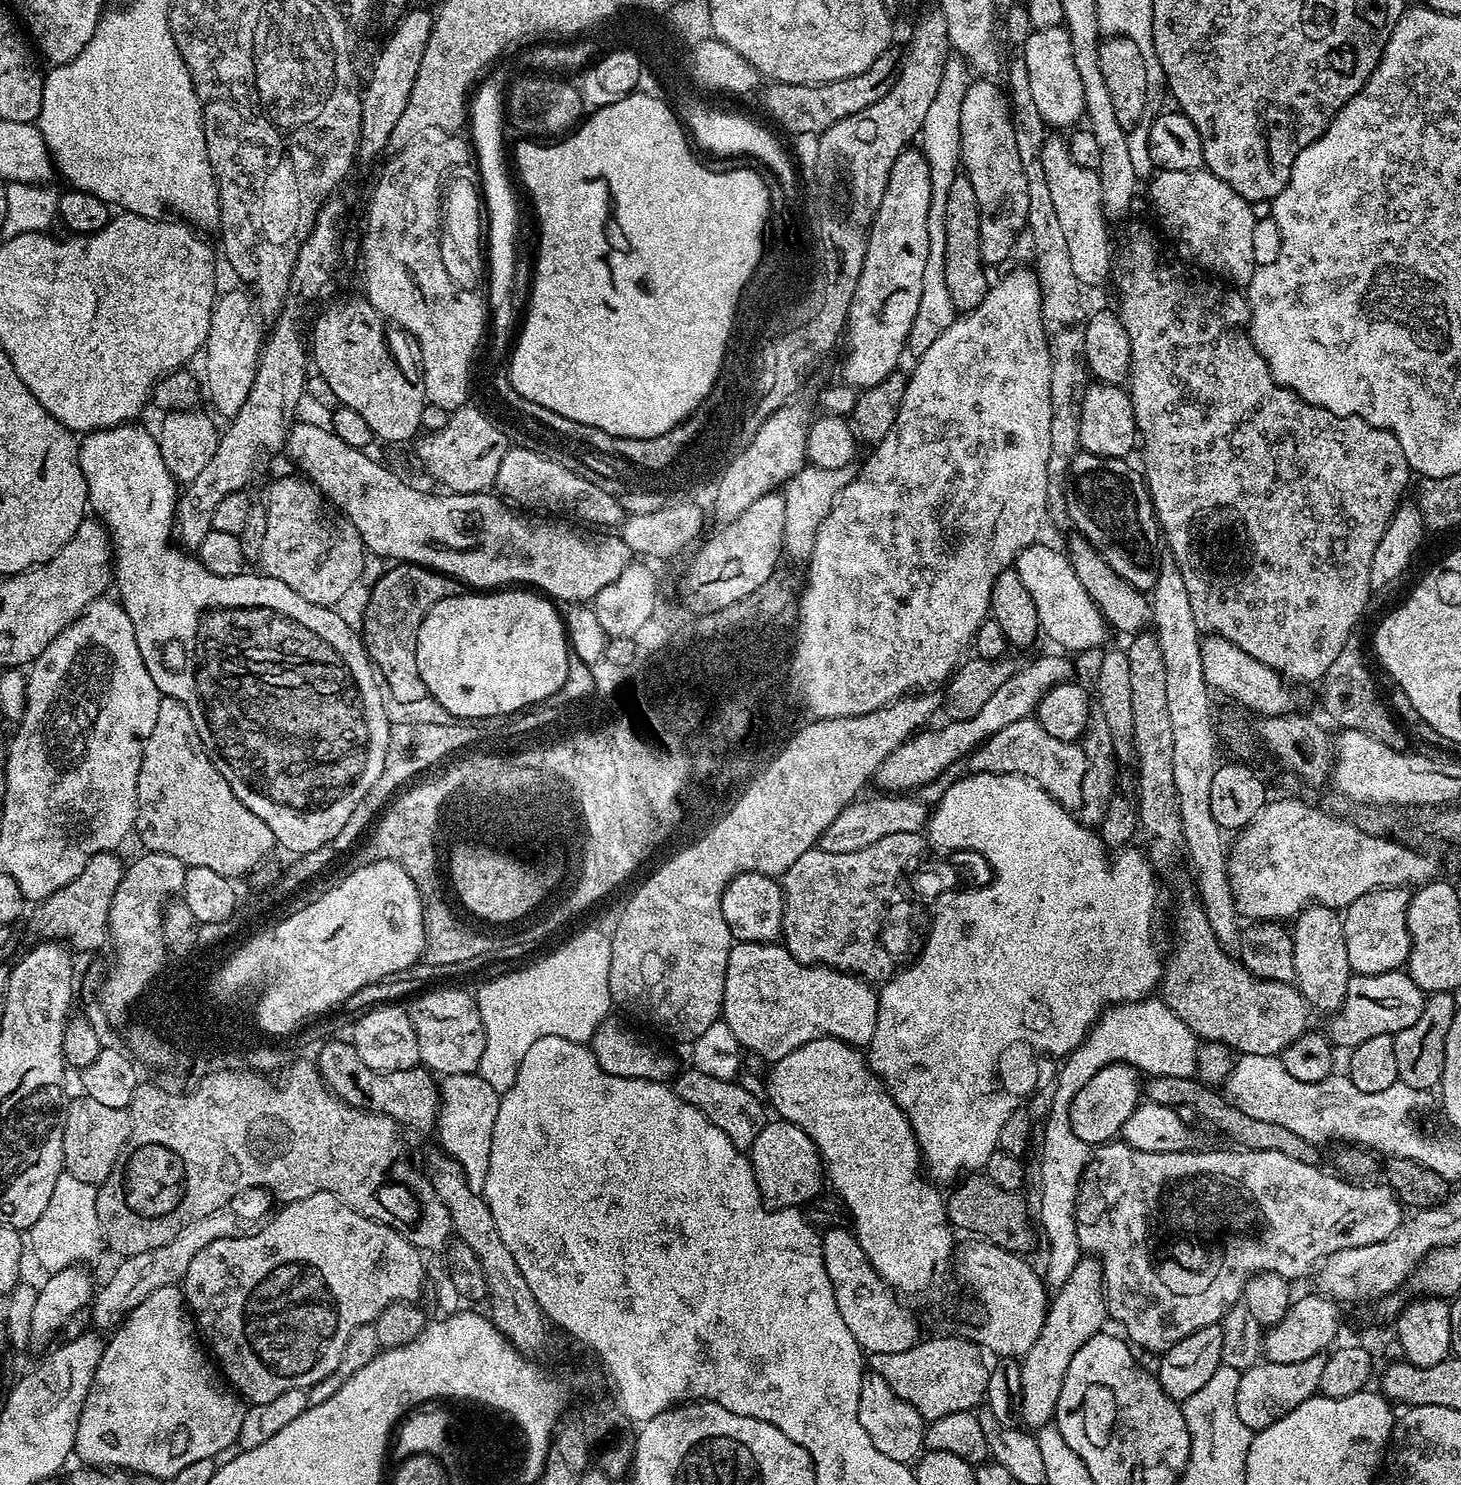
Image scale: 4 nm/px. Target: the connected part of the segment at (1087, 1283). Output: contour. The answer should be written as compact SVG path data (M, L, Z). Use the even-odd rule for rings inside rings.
M1081 1258L1078 1266L1074 1266L1074 1274L1059 1285L1057 1292L1060 1293L1056 1301L1047 1305L1044 1324L1038 1338L1034 1338L1034 1346L1024 1353L1020 1365L1022 1390L1018 1416L1024 1419L1023 1427L1028 1430L1039 1430L1055 1417L1070 1358L1074 1358L1082 1345L1103 1329L1100 1327L1104 1320L1109 1319L1108 1300L1104 1297L1104 1269L1099 1259Z

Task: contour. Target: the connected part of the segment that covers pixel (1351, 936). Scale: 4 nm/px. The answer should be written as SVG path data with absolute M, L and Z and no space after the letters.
M1407 887L1379 888L1354 898L1348 908L1343 909L1342 919L1345 930L1346 953L1351 971L1358 976L1373 976L1383 972L1403 969L1412 949L1408 933L1406 914L1410 892Z

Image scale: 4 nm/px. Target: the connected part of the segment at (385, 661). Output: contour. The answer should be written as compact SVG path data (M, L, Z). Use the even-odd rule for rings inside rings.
M396 562L391 565L380 578L376 585L370 588L367 593L368 601L364 604L364 632L362 628L362 639L364 642L364 648L368 651L368 659L372 662L372 667L378 673L379 679L382 681L383 687L386 689L387 695L396 699L399 704L408 704L419 702L429 696L426 690L426 682L422 682L422 670L418 670L418 630L422 626L422 622L426 618L426 614L431 610L437 602L442 598L450 598L457 595L461 591L462 585L460 581L453 580L451 576L446 576L442 572L435 572L432 568L424 568L420 564L406 564L403 562Z

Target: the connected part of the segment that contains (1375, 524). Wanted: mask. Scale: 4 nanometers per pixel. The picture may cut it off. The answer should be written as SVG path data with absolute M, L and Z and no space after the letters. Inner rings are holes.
M1140 224L1130 225L1128 237L1124 240L1124 253L1121 256L1119 253L1118 256L1119 261L1120 258L1122 260L1121 266L1120 263L1118 266L1121 292L1118 315L1126 326L1126 332L1130 334L1130 395L1136 431L1141 437L1148 436L1142 475L1148 485L1148 495L1152 498L1152 511L1160 522L1167 551L1168 548L1172 551L1169 552L1171 559L1180 568L1182 582L1186 582L1186 594L1190 594L1190 610L1194 610L1194 622L1200 627L1201 633L1215 634L1228 640L1250 658L1274 669L1289 681L1323 681L1334 658L1342 654L1342 646L1353 639L1355 632L1352 631L1368 604L1368 595L1373 595L1374 589L1370 586L1370 562L1374 562L1374 550L1378 550L1378 542L1382 542L1386 526L1402 503L1400 495L1408 484L1408 476L1410 477L1406 454L1398 438L1394 438L1394 434L1384 428L1376 428L1357 416L1330 414L1330 410L1316 408L1304 401L1297 392L1291 392L1278 384L1248 334L1246 325L1250 322L1252 311L1248 308L1247 295L1220 282L1211 284L1207 275L1185 263L1157 236Z

